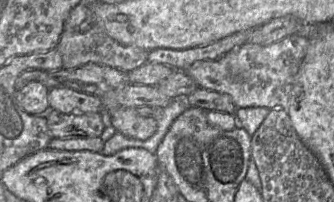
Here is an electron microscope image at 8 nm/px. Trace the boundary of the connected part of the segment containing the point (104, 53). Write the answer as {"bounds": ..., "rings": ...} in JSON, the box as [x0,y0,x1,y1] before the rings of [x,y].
{"bounds":[56,24,148,72],"rings":[[[96,24],[86,32],[64,30],[56,49],[62,57],[62,68],[64,69],[75,69],[87,64],[98,64],[129,72],[145,64],[148,58],[148,51],[120,44]]]}

